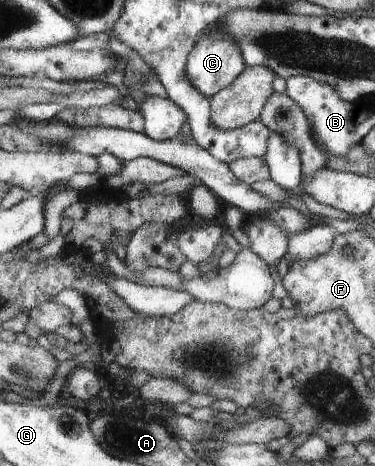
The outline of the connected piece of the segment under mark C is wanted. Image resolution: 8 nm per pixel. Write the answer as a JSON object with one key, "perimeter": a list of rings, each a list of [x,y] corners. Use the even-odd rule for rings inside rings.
{"perimeter":[[[211,24],[198,35],[191,52],[187,55],[187,62],[185,62],[187,82],[195,90],[199,90],[199,94],[203,94],[208,99],[227,84],[231,84],[231,80],[235,76],[239,76],[245,68],[243,58],[241,58],[241,50],[231,40],[231,36],[227,36],[223,32],[213,32],[209,28],[211,28]]]}

